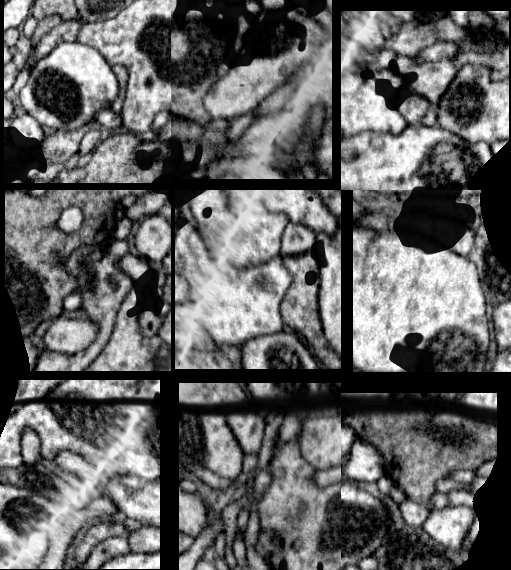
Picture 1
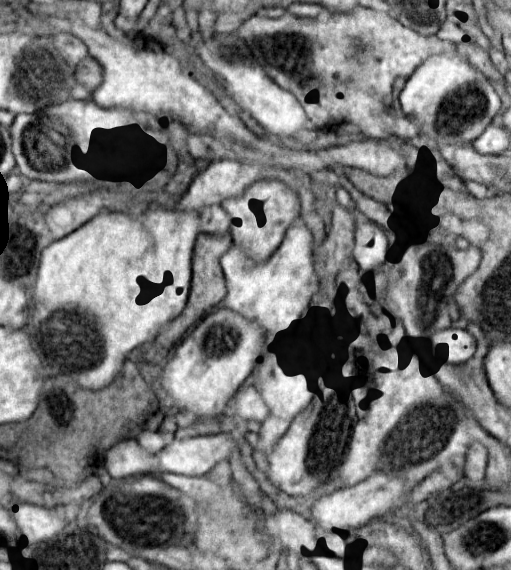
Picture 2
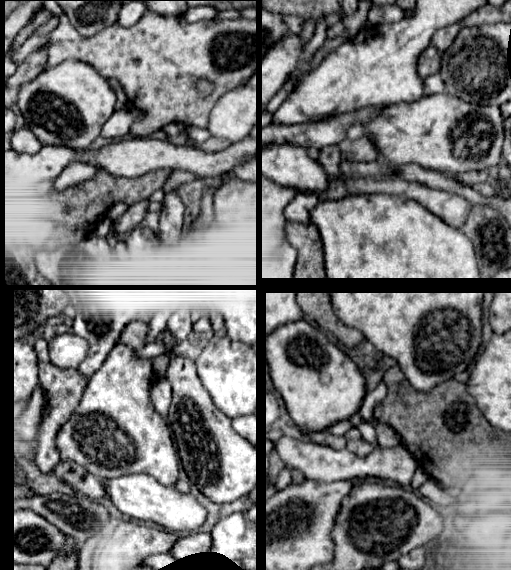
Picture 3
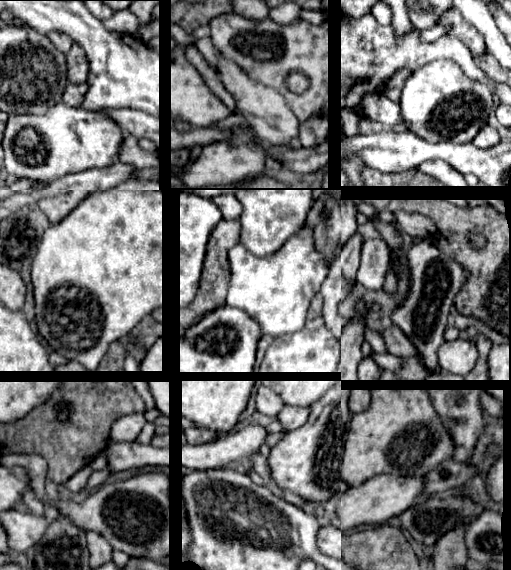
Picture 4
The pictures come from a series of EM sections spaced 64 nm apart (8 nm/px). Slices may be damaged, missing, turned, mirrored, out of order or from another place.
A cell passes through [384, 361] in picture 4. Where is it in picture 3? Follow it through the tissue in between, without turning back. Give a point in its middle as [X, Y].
[154, 349]

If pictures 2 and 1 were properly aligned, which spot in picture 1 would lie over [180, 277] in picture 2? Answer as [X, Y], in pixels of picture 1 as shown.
[329, 301]

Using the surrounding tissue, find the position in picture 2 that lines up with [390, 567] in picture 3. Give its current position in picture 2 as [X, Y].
[130, 560]

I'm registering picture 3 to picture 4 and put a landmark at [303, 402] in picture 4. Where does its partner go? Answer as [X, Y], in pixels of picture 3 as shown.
[232, 406]

